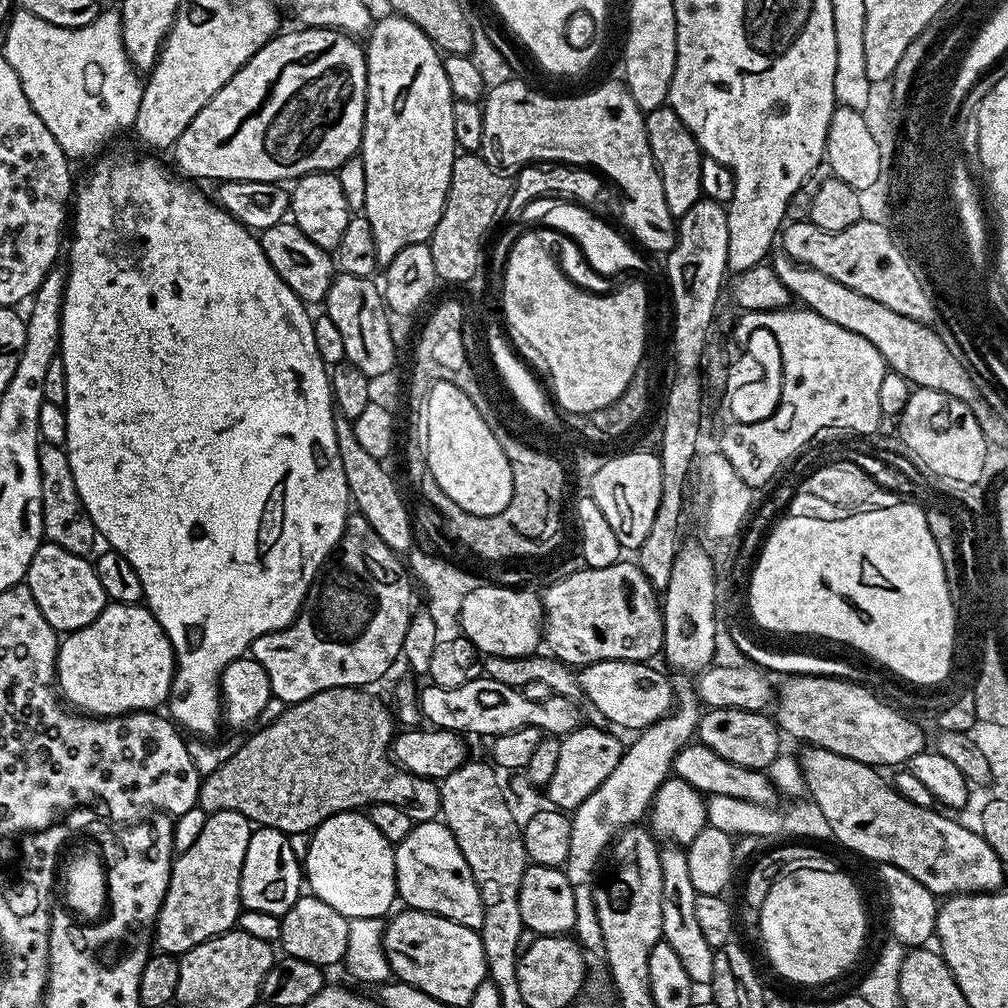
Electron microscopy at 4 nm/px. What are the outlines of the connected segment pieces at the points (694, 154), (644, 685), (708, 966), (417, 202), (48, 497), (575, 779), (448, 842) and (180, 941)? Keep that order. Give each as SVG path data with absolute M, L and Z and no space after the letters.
M670 106L655 108L653 112L647 113L644 125L656 169L659 170L662 178L662 194L666 194L666 206L673 218L679 218L682 214L686 214L686 210L690 210L690 206L694 206L694 202L702 199L700 147L682 122L682 118L678 118L678 114Z
M635 660L594 662L579 673L580 685L590 702L594 702L598 710L602 710L609 725L617 729L643 730L667 716L674 707L671 682L652 666L651 663Z
M665 843L660 848L660 865L662 866L662 938L678 953L678 958L682 958L682 966L686 969L686 974L690 974L693 985L711 985L714 974L714 949L710 946L710 942L706 942L706 937L703 936L694 914L694 898L697 892L694 890L694 882L690 882L688 853L679 844Z
M387 15L373 23L366 38L368 85L364 136L358 153L366 176L362 215L374 230L374 250L378 250L380 266L387 266L394 254L398 254L398 250L406 250L406 246L431 241L434 226L438 226L438 218L442 218L450 186L450 170L458 155L454 138L454 97L441 53L414 22L400 15Z
M41 443L38 450L38 474L42 486L44 540L54 546L62 546L62 550L70 550L70 554L91 557L97 551L98 533L78 494L78 486L74 486L74 474L70 474L67 451L58 444Z
M581 726L560 740L558 766L554 769L554 778L550 778L546 786L546 800L551 807L575 810L590 798L590 794L594 794L594 790L598 790L598 786L602 786L602 782L606 782L606 778L610 778L610 770L618 766L626 747L625 741L620 741L615 734L608 728Z
M439 819L421 820L413 823L410 834L401 844L395 845L396 854L396 891L401 901L405 900L408 908L416 908L419 912L433 912L442 918L450 918L467 928L477 930L483 924L483 902L479 886L475 884L471 868L459 849L454 834Z
M234 810L213 812L205 820L192 845L172 861L166 898L154 925L154 944L161 952L189 952L210 938L233 931L240 919L240 875L254 825Z

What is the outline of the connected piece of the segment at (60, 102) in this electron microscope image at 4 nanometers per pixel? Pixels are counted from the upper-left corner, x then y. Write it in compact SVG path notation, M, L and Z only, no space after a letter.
M16 10L6 27L2 55L18 74L26 102L54 134L54 142L62 146L69 161L102 151L119 128L135 125L144 90L141 73L130 62L122 42L119 11L101 11L90 26L63 28Z

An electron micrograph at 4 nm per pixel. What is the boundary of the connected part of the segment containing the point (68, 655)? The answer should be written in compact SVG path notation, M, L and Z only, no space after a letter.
M105 603L94 622L67 633L58 644L58 691L75 711L86 716L124 716L127 712L159 709L168 703L175 673L172 644L143 603Z

